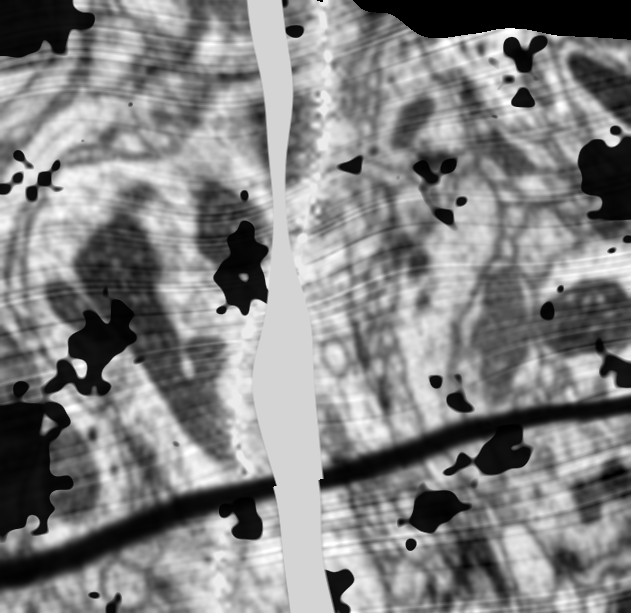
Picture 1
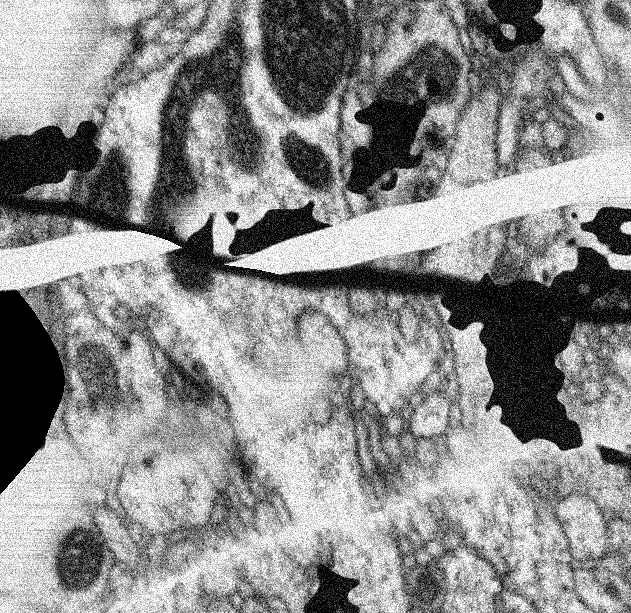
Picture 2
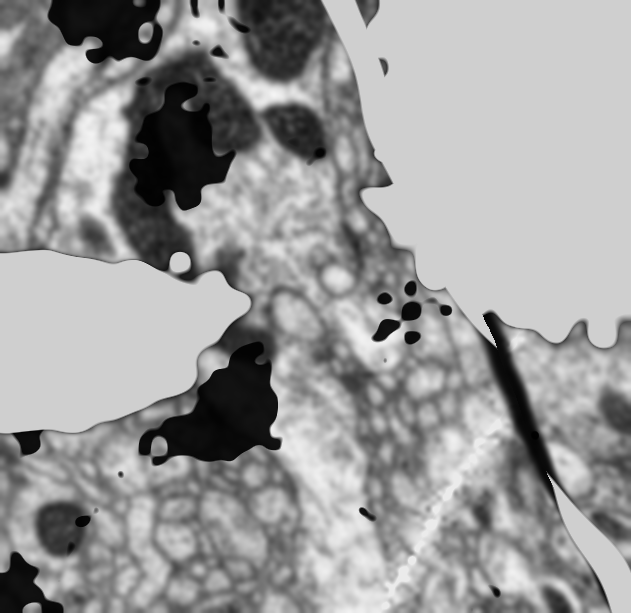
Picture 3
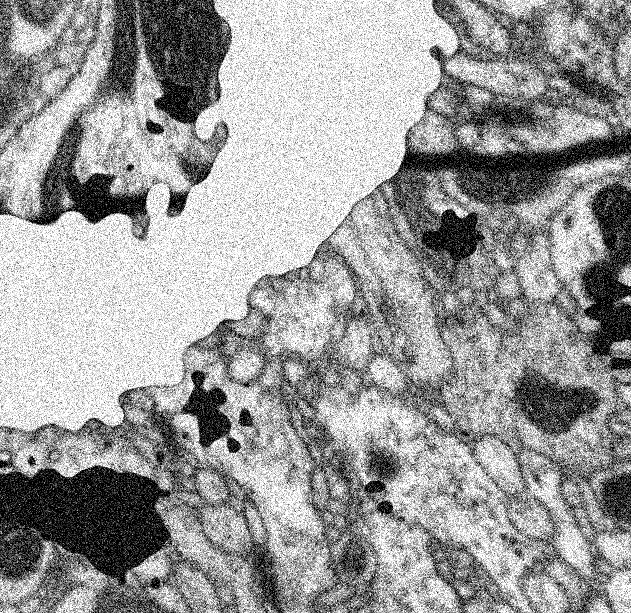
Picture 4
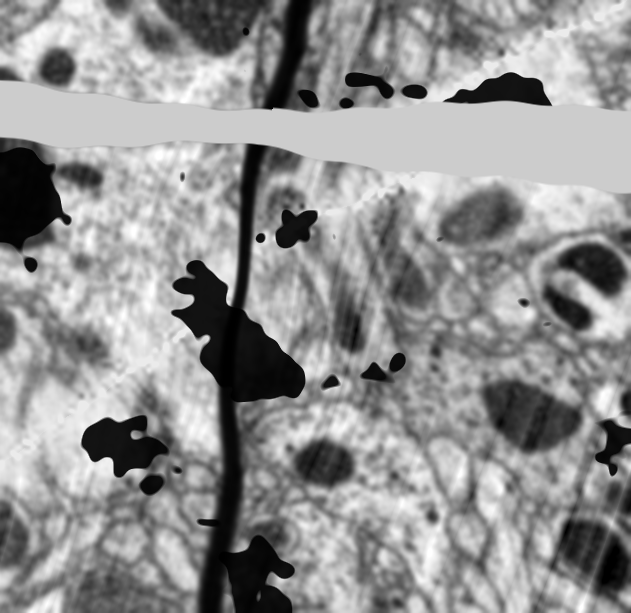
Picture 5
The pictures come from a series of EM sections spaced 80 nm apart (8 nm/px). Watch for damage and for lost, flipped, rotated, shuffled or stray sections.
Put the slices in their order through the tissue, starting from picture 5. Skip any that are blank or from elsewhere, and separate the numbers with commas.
5, 4, 2, 3, 1

